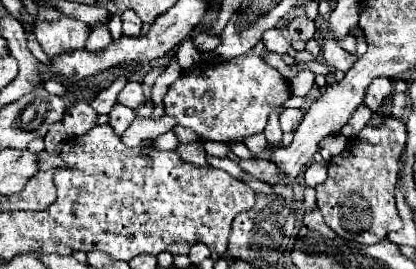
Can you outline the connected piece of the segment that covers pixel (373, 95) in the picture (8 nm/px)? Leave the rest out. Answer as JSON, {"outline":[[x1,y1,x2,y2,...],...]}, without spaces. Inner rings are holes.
{"outline":[[377,77,365,91,365,105,371,109,371,111,377,111,383,103,383,99,391,93,391,81,387,77]]}

